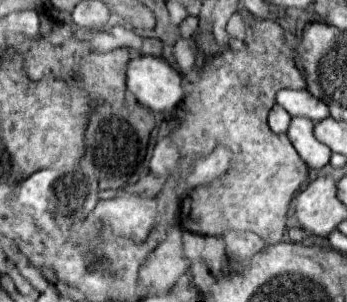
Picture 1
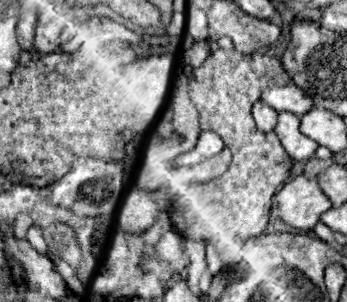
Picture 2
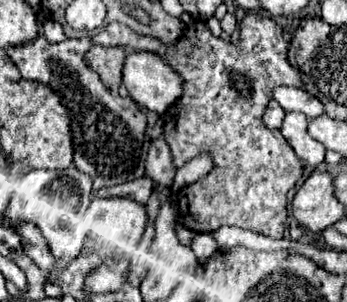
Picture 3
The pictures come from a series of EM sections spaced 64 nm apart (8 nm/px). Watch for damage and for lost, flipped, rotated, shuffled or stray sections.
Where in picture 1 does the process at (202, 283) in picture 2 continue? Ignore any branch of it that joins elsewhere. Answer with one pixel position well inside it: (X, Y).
(193, 245)

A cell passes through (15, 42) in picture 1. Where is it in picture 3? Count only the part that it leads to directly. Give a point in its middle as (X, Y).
(109, 130)

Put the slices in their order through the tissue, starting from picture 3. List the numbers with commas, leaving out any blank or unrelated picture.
3, 1, 2

